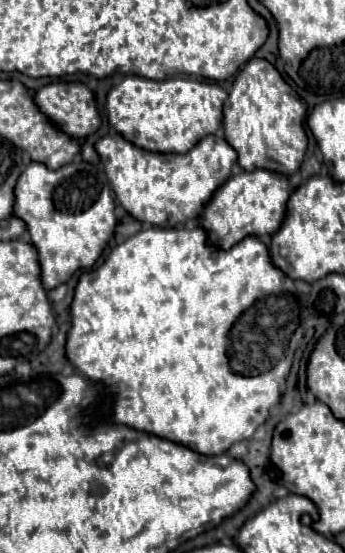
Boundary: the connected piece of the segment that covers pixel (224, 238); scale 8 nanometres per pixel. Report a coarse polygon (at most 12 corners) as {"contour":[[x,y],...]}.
{"contour":[[230,177],[204,207],[208,241],[230,249],[280,229],[290,177]]}

